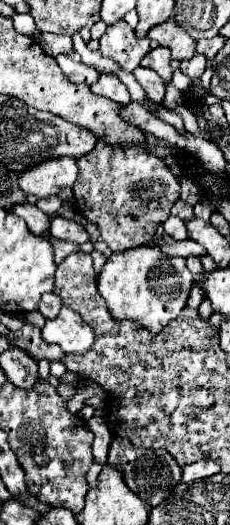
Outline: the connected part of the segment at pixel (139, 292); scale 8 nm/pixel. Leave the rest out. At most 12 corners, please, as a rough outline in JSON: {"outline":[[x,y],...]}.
{"outline":[[114,252],[98,292],[116,320],[158,334],[188,302],[186,258]]}

